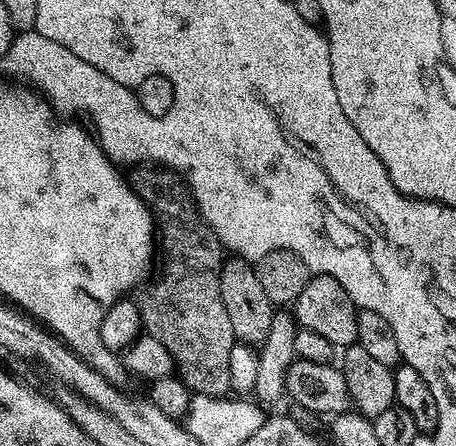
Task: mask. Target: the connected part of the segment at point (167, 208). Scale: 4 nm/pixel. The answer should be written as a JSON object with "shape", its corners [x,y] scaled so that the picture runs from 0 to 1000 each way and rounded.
{"shape":[[[309,372],[294,386],[300,388],[287,395],[292,428],[336,478],[340,520],[349,531],[349,601],[353,592],[353,612],[344,621],[338,617],[316,639],[318,657],[296,673],[309,706],[311,738],[371,787],[386,841],[412,865],[417,881],[491,890],[493,877],[500,881],[511,865],[507,785],[515,756],[507,740],[507,713],[498,713],[498,695],[489,688],[489,659],[480,659],[480,614],[489,590],[487,552],[441,487],[432,455],[423,448],[423,433],[390,388],[360,372]]]}

